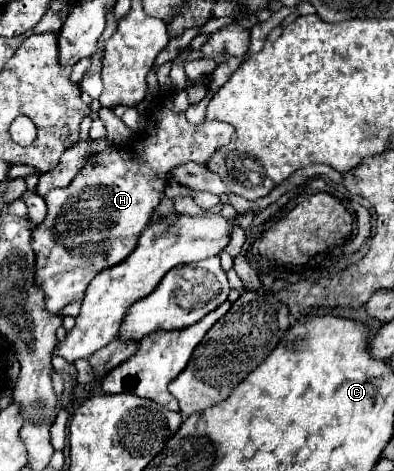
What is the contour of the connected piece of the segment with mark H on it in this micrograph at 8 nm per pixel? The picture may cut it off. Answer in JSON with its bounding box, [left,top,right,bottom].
[31,91,233,313]

